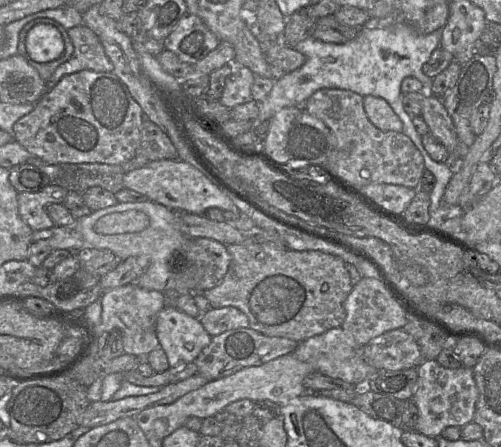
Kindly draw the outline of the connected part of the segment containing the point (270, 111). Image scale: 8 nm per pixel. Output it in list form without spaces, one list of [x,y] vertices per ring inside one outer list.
[[[403,20],[390,25],[372,25],[369,22],[361,27],[357,36],[343,44],[331,44],[319,41],[312,36],[297,43],[293,49],[306,57],[305,63],[298,69],[283,74],[274,81],[270,93],[261,101],[258,123],[275,115],[285,107],[302,106],[317,90],[322,88],[349,90],[364,97],[367,95],[383,98],[403,123],[402,133],[408,136],[421,153],[424,167],[435,177],[435,186],[430,192],[430,220],[441,205],[445,189],[454,174],[450,163],[434,161],[422,145],[421,137],[402,105],[401,82],[411,76],[417,78],[429,92],[432,79],[422,71],[423,65],[429,60],[432,52],[440,47],[442,29],[423,34]]]

